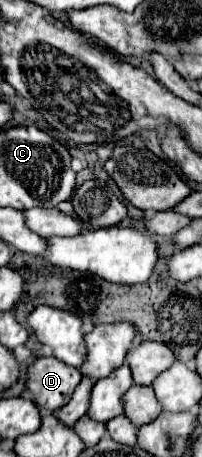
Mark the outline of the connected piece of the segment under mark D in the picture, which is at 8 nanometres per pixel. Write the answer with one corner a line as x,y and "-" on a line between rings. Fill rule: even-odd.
39,357
27,369
27,389
33,393
35,403
49,411
67,405
81,379
79,369
65,365
55,357

